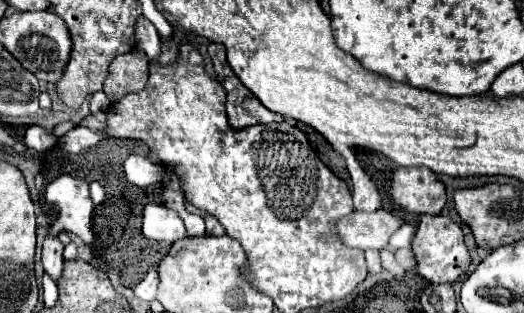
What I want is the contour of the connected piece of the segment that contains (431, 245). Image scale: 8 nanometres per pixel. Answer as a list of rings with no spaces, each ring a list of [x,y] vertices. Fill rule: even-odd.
[[[420,216],[418,232],[412,242],[412,250],[418,262],[418,272],[432,284],[452,284],[456,282],[470,266],[470,252],[464,244],[462,228],[448,216]]]

